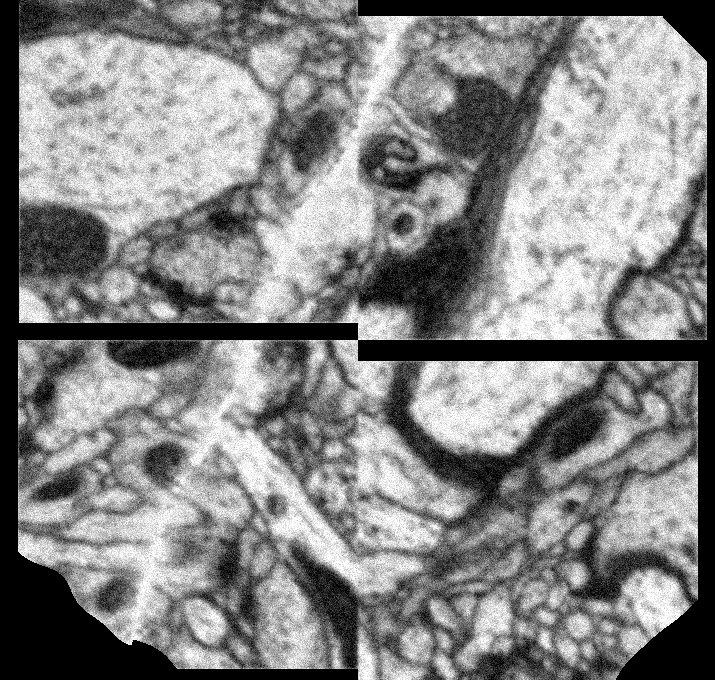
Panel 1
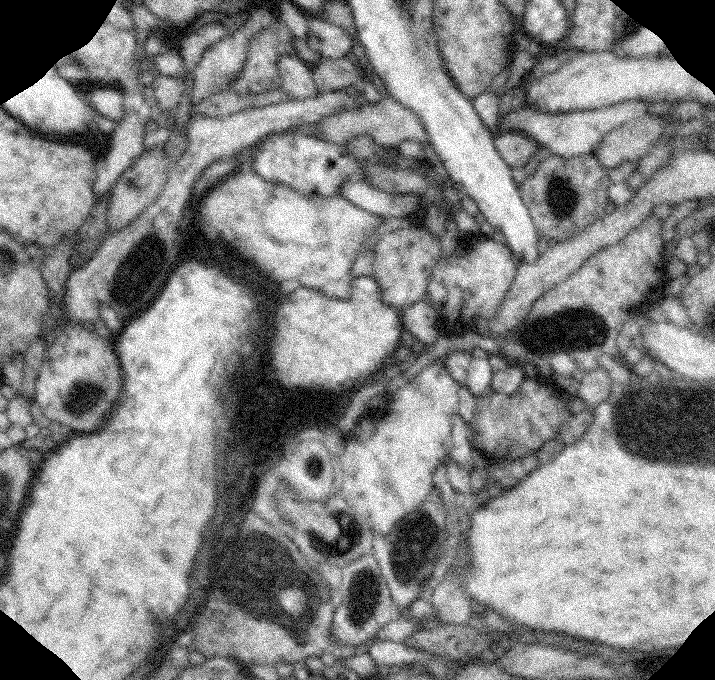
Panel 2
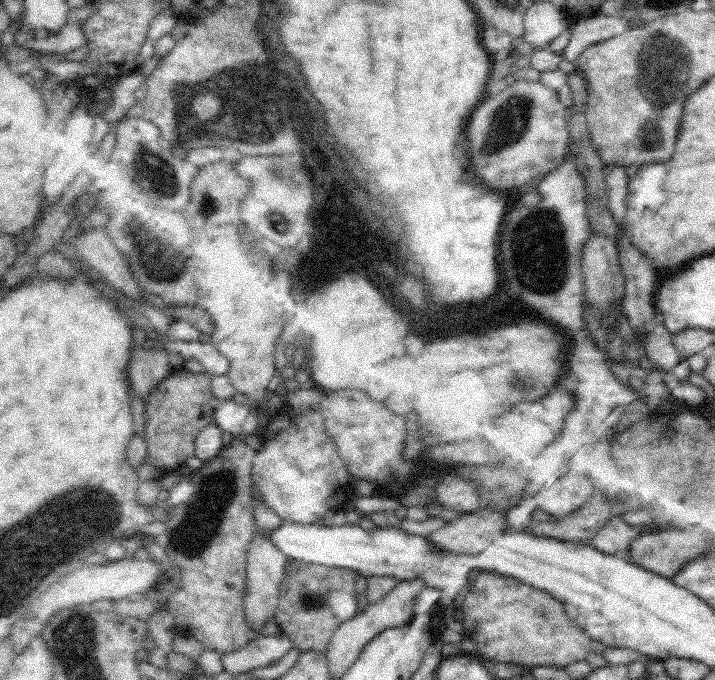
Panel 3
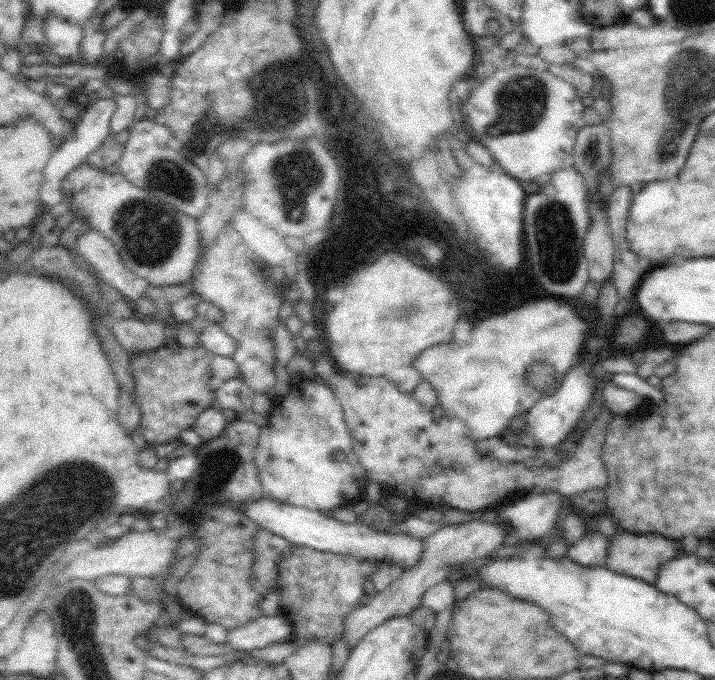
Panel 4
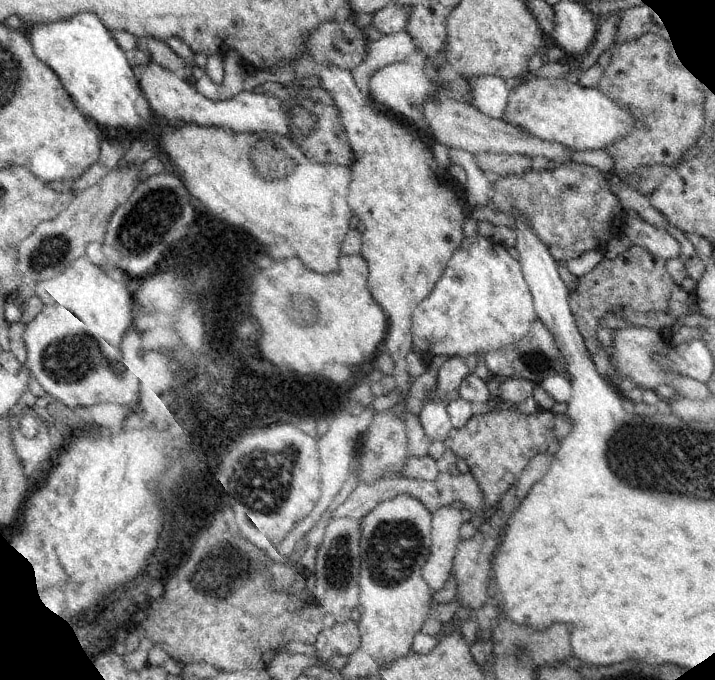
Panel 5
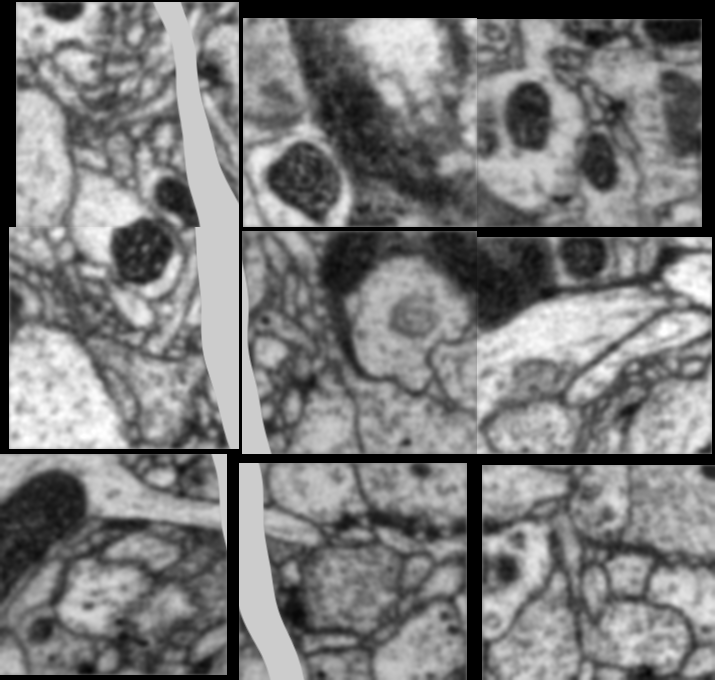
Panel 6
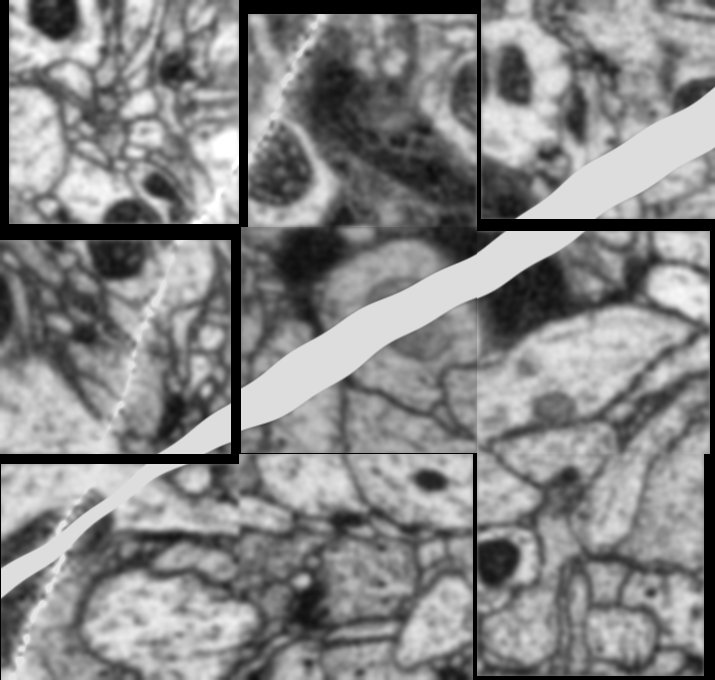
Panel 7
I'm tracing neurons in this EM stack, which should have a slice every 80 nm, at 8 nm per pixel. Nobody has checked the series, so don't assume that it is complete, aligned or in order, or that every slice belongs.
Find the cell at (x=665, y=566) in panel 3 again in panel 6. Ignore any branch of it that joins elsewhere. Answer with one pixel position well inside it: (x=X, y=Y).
(x=627, y=571)

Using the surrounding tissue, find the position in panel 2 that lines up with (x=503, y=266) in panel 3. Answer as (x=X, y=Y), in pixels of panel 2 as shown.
(x=167, y=285)

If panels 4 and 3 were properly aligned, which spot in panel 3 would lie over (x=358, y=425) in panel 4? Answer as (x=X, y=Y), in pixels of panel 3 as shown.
(x=339, y=435)

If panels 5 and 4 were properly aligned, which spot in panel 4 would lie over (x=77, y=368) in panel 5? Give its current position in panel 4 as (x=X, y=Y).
(x=512, y=101)

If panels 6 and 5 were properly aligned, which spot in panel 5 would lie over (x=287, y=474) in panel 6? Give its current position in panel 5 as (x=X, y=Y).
(x=504, y=327)

